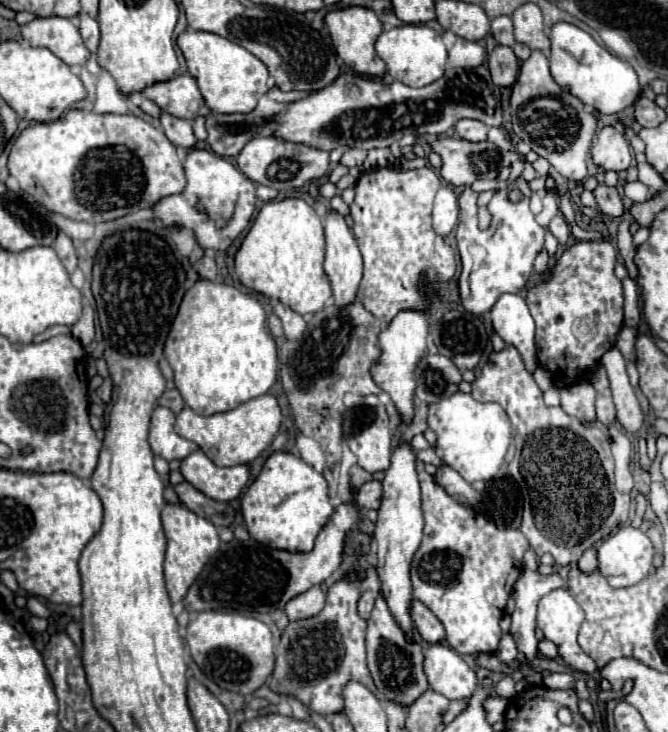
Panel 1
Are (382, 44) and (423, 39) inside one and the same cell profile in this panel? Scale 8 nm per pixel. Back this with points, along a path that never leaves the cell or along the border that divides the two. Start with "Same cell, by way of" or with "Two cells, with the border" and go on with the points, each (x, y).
Same cell, by way of (421, 47)

